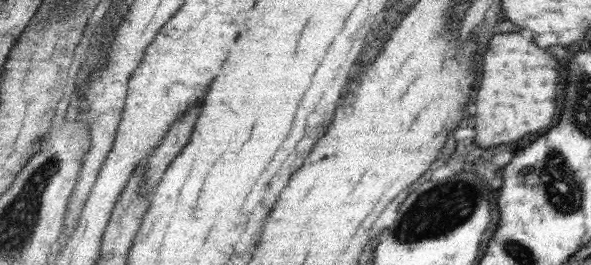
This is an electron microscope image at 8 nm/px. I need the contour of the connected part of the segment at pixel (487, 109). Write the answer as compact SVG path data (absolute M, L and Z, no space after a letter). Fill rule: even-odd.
M495 34L491 37L489 48L483 52L483 66L481 66L481 80L477 88L477 114L474 129L476 130L475 140L483 148L493 148L525 138L527 134L539 134L543 130L549 130L559 120L559 102L557 102L557 90L561 82L559 64L555 58L533 44L534 39L525 38L529 34Z

